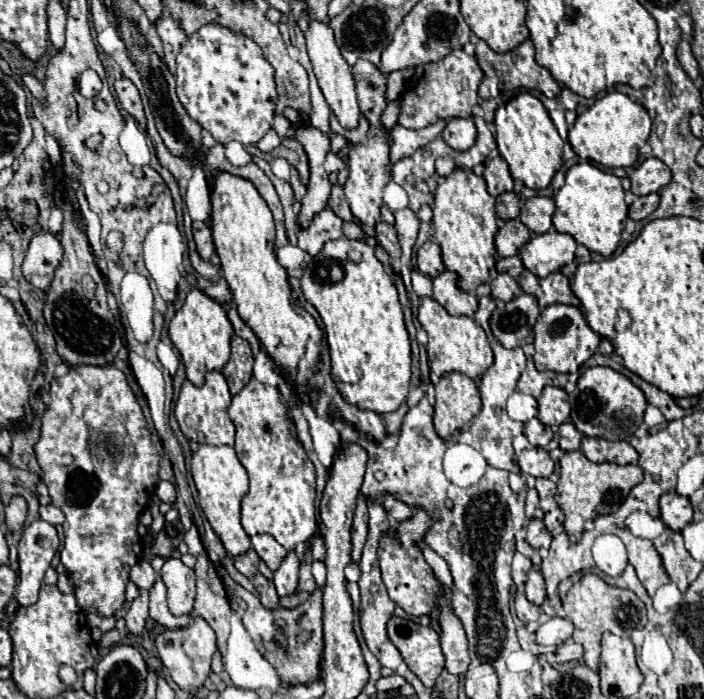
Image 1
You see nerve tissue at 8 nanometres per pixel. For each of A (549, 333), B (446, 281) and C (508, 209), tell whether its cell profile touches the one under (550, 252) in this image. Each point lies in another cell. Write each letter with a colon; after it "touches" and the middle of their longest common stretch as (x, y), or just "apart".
A: apart
B: apart
C: apart

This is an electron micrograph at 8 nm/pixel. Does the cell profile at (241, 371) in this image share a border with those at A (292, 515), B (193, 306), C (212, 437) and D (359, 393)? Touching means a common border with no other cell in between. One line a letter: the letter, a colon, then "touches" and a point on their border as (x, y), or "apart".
A: touches (243, 387)
B: touches (230, 352)
C: touches (227, 384)
D: apart

